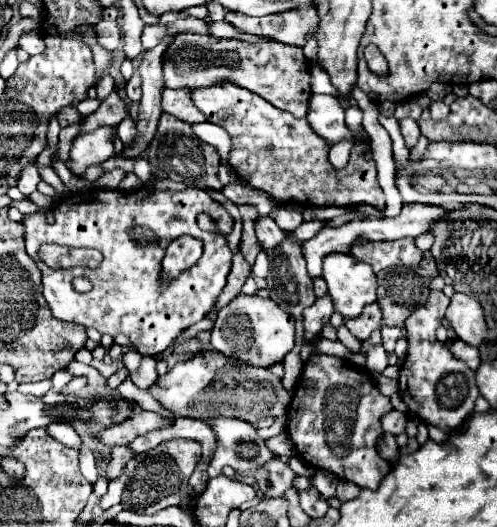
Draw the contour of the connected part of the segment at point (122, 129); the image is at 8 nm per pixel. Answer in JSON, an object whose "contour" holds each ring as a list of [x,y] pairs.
{"contour":[[[127,106],[127,116],[125,116],[123,122],[117,126],[117,134],[119,134],[119,138],[123,140],[123,144],[131,144],[133,138],[135,138],[135,132],[137,132],[137,126],[135,126],[133,118],[129,116],[129,106]]]}

